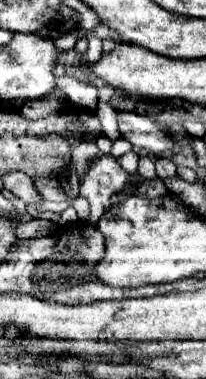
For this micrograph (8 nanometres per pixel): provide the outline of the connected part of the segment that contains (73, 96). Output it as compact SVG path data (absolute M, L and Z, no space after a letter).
M62 74L55 79L56 87L64 91L69 102L81 108L81 101L98 101L97 89L90 83Z

